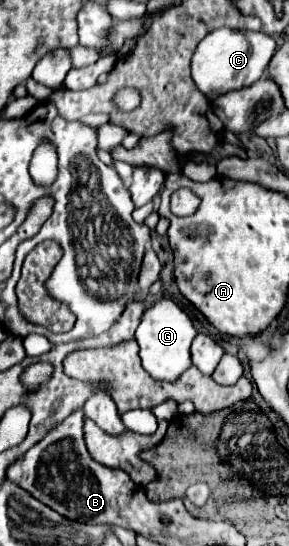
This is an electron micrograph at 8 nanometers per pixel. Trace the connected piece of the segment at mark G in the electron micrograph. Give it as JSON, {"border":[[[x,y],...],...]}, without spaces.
{"border":[[[159,299],[157,303],[153,303],[153,307],[149,307],[143,313],[143,319],[135,333],[135,339],[141,347],[139,355],[145,371],[159,381],[179,379],[179,375],[183,375],[183,371],[187,371],[187,367],[193,365],[189,347],[195,335],[197,335],[197,329],[193,325],[193,319],[179,307],[179,303],[171,299]]]}

